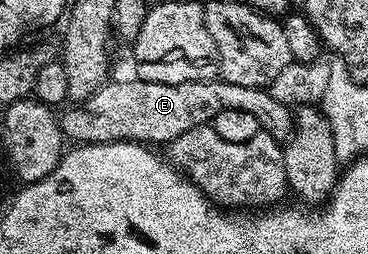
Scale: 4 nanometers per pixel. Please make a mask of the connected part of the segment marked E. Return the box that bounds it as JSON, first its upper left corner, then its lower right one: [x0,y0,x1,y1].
[61,79,294,147]

